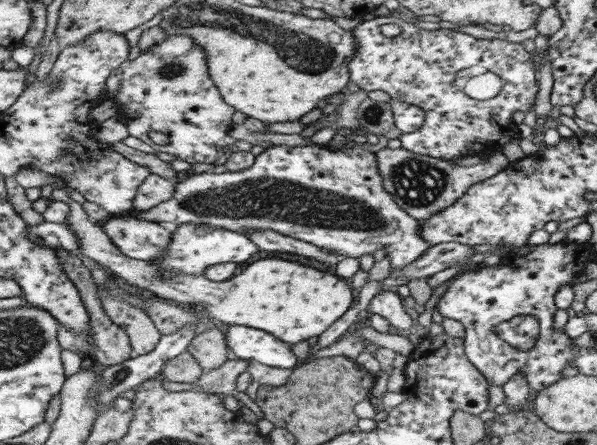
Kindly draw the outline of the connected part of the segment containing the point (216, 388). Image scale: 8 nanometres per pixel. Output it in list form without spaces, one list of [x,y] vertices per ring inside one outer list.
[[[236,358],[227,360],[220,368],[207,369],[200,377],[200,381],[194,384],[194,390],[212,395],[231,395],[249,408],[257,420],[260,420],[264,418],[264,414],[257,403],[245,393],[238,391],[238,378],[247,371],[249,363],[249,360]]]

